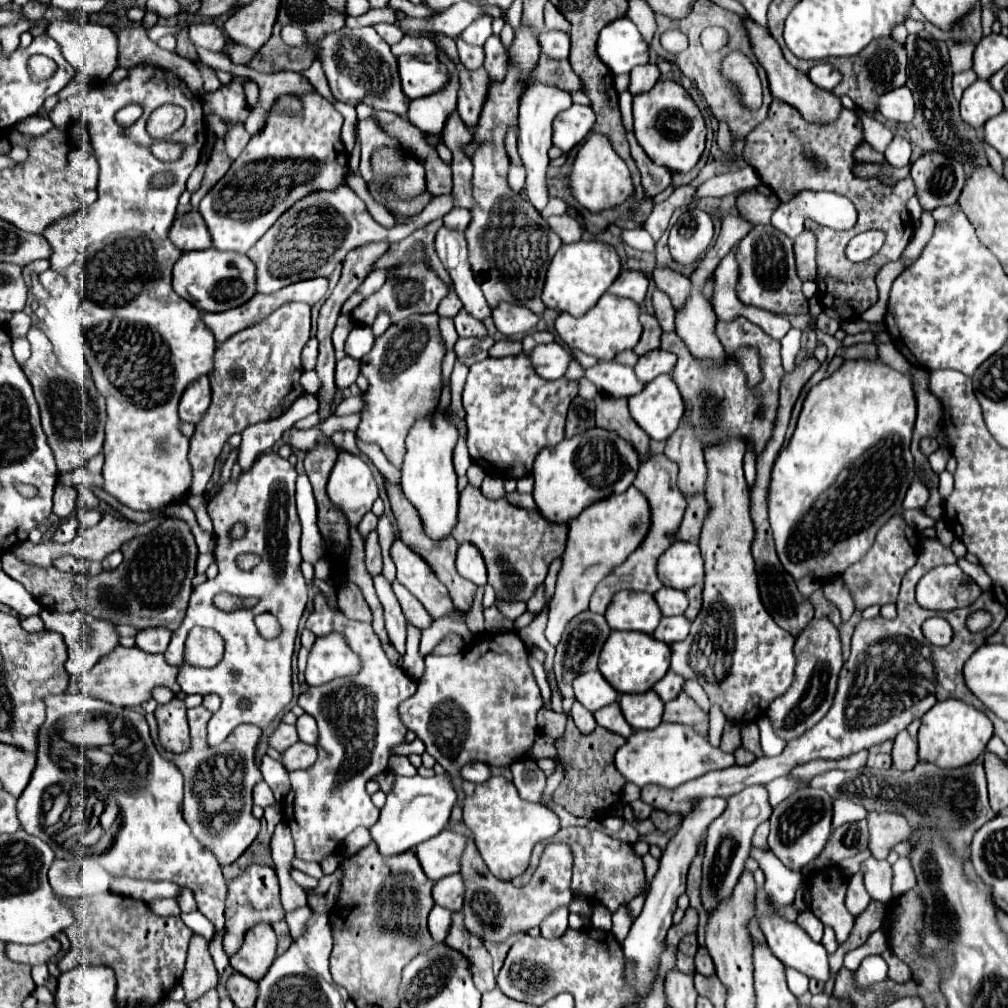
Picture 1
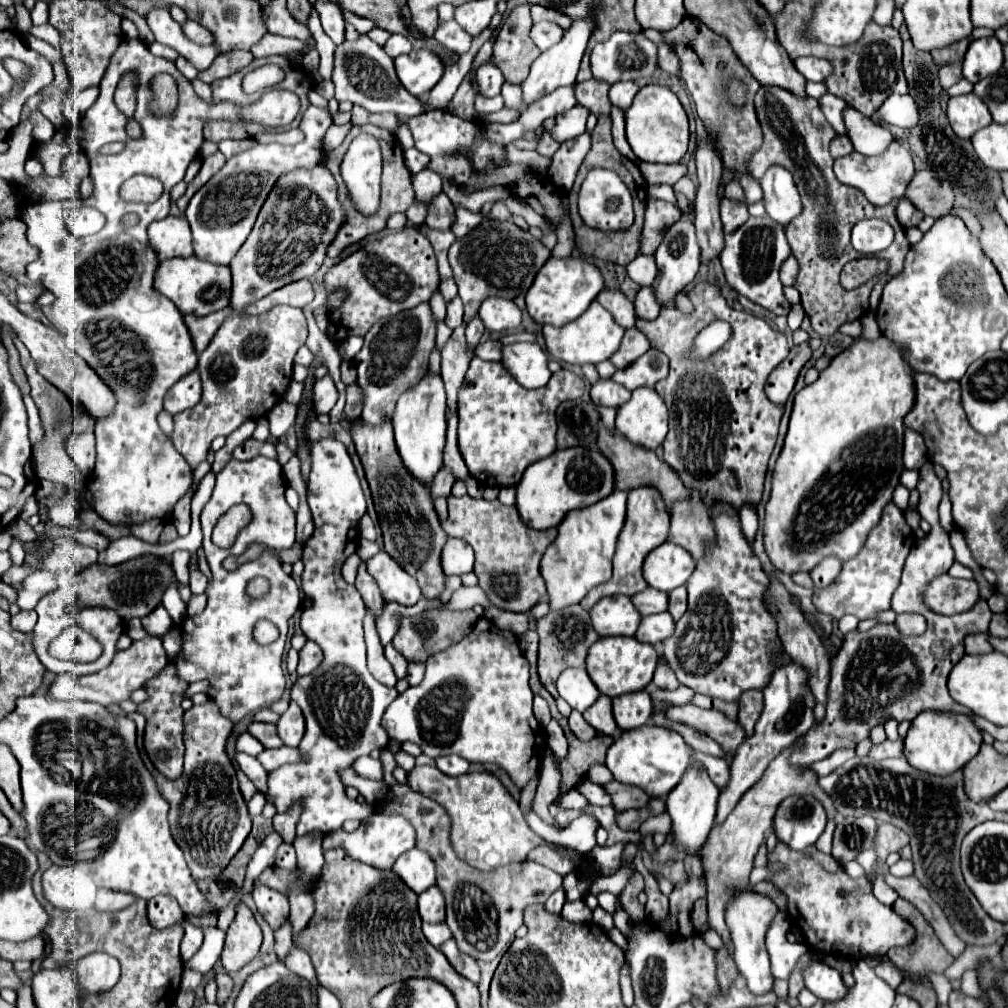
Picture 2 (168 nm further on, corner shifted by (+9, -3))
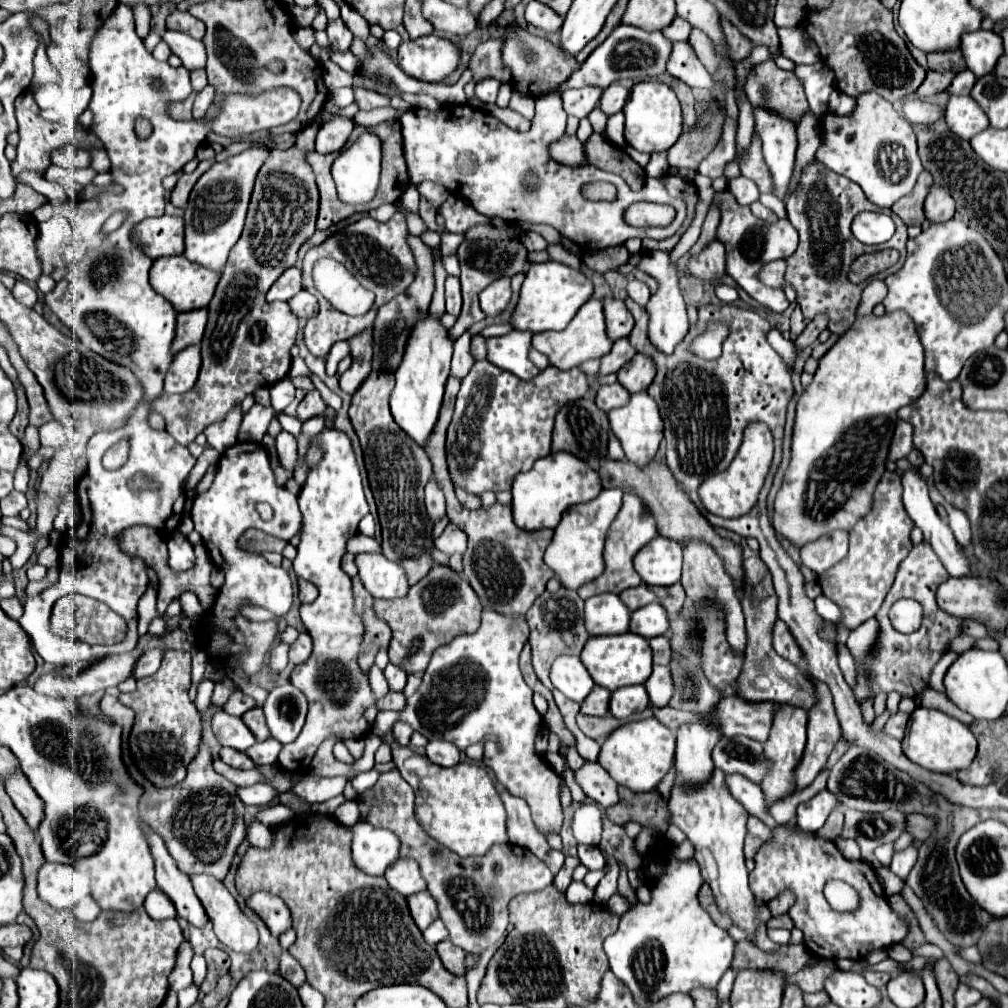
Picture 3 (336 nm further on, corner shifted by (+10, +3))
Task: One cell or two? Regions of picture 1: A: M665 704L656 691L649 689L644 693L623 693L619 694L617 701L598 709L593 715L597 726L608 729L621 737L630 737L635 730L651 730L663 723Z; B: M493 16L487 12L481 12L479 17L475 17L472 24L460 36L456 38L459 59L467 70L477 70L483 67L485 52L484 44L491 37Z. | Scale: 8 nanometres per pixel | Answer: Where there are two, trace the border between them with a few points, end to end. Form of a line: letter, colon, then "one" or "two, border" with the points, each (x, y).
A: two, border (618, 699), (618, 705), (625, 720), (635, 729)
B: two, border (458, 36), (471, 44), (483, 46)

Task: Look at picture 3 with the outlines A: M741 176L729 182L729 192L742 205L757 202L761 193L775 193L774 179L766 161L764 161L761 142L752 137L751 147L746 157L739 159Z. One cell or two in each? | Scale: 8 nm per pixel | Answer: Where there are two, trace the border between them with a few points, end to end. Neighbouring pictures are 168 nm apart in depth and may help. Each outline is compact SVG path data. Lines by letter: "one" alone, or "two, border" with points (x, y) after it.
A: two, border (741, 175), (749, 177), (761, 192)

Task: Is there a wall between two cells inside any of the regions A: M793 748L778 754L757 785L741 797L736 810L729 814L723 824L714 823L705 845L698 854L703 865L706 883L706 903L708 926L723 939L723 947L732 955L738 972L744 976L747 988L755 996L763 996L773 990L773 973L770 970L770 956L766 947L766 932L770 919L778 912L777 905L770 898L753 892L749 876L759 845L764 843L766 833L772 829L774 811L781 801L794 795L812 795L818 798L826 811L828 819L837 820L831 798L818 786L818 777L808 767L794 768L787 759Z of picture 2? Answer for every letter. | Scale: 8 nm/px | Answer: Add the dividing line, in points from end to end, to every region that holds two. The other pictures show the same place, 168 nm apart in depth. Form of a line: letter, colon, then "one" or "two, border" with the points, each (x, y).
A: two, border (750, 888), (737, 895), (727, 905), (725, 911), (724, 920), (730, 932), (732, 954)

